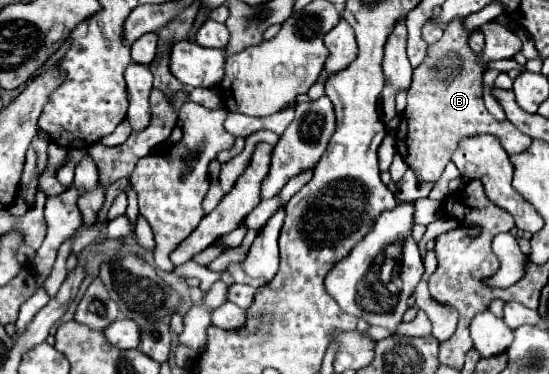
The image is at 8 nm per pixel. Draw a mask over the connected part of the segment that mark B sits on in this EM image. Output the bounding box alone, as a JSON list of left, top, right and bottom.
[396,20,532,182]

